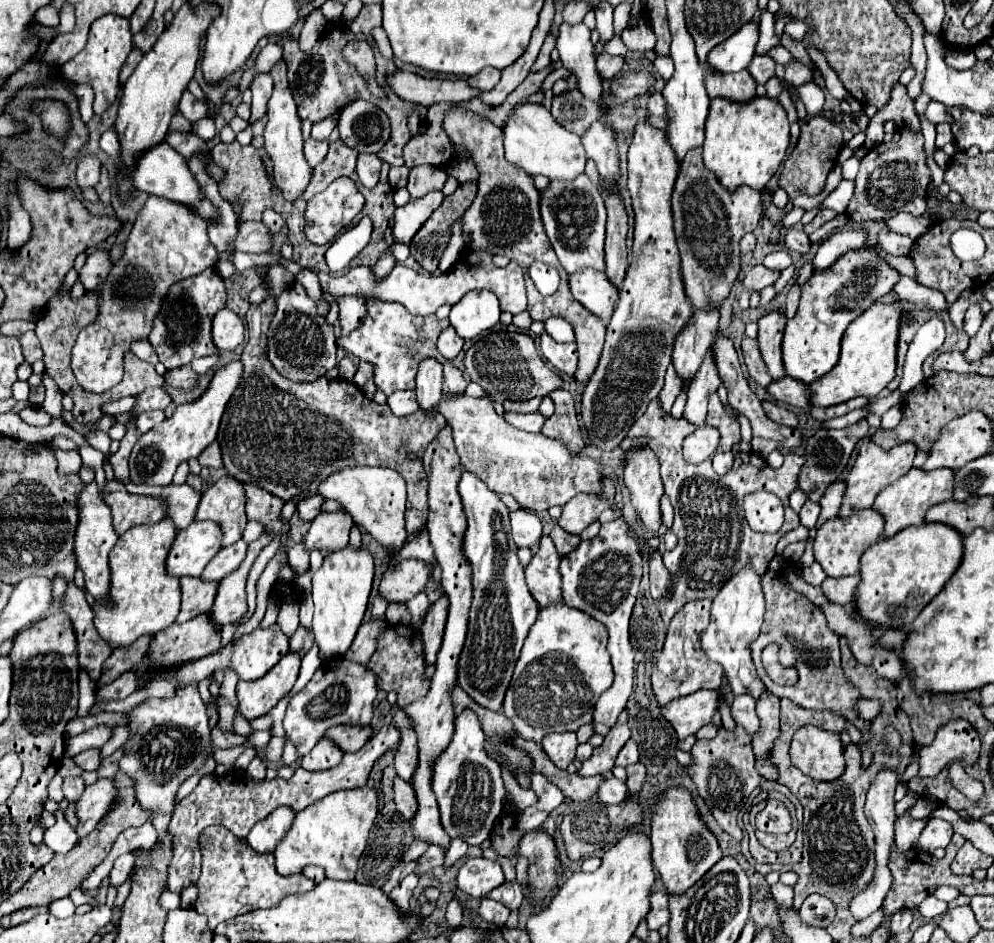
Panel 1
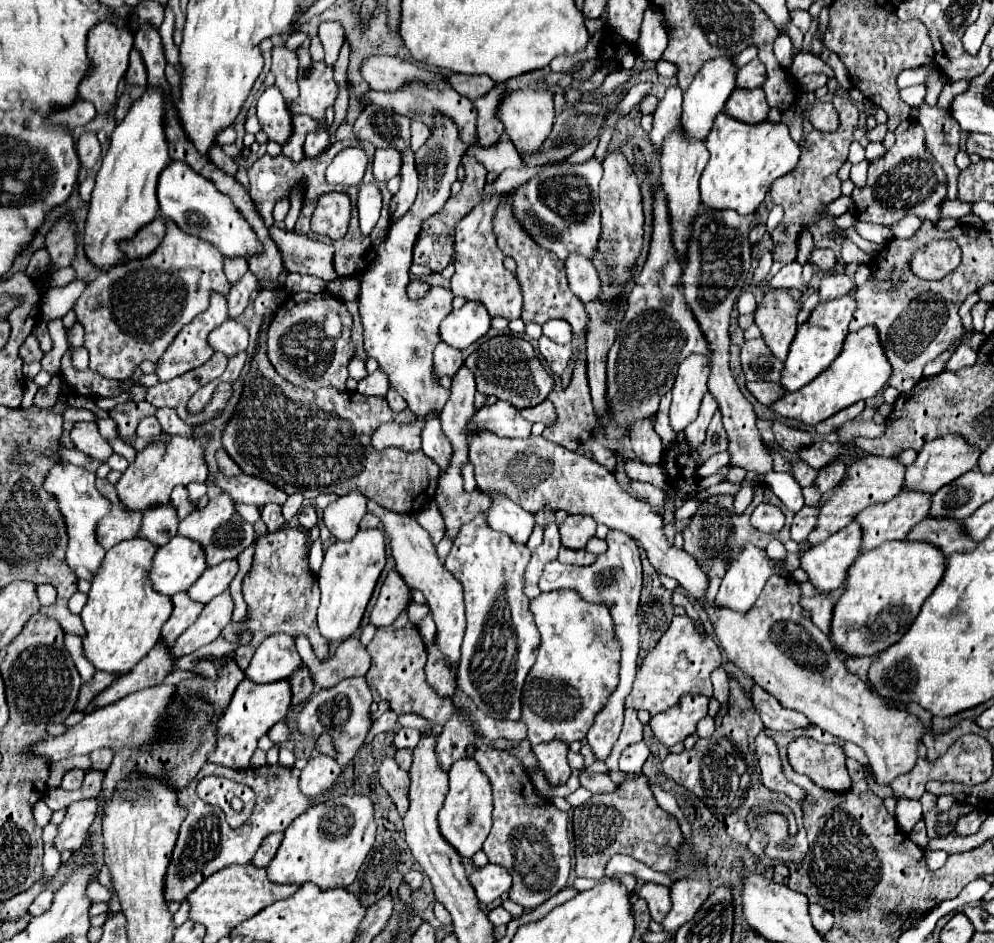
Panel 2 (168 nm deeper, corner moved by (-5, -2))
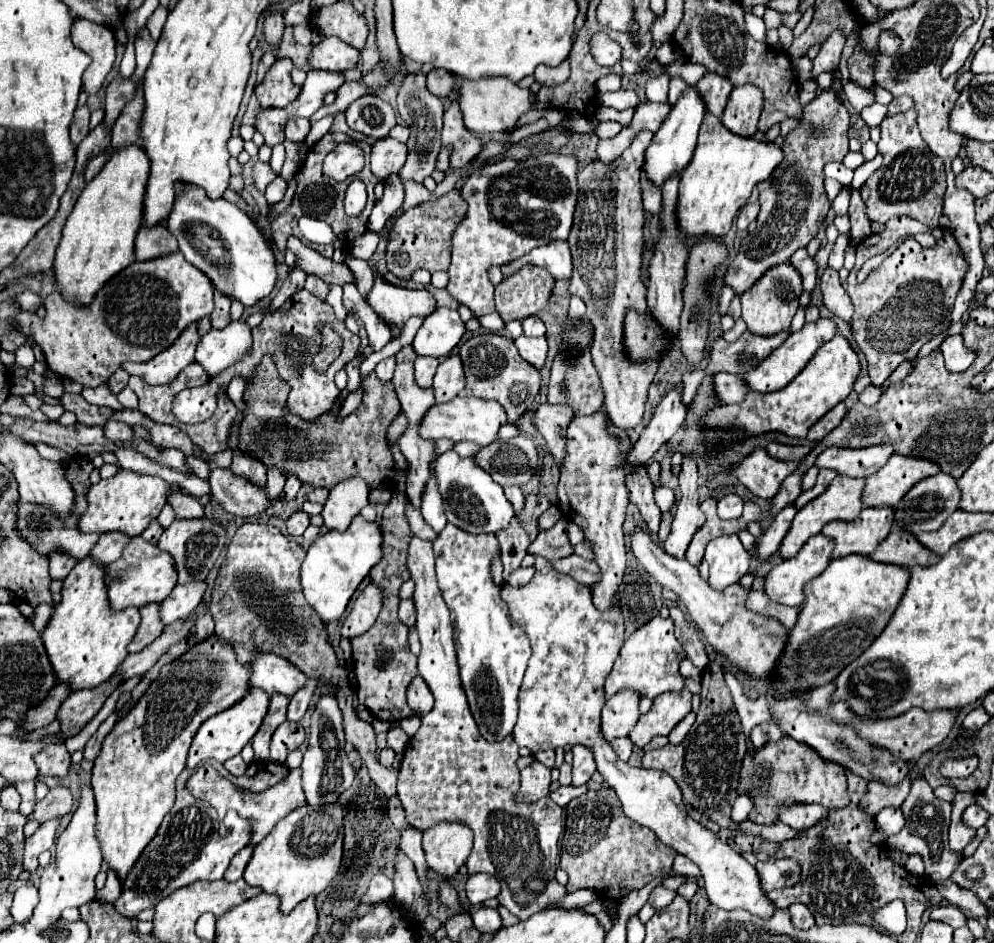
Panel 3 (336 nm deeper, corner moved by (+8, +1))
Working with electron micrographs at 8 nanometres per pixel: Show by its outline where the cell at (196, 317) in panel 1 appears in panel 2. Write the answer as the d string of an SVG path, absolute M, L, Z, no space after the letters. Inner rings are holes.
M213 294L211 296L211 306L203 314L199 314L199 318L195 318L191 324L187 324L177 334L177 338L167 348L167 352L159 358L157 368L155 368L155 374L157 374L159 382L167 382L167 380L171 380L175 376L181 376L181 374L185 374L185 372L189 372L189 370L205 364L213 356L213 350L211 350L211 346L207 342L207 336L209 336L211 330L215 330L217 326L221 326L225 320L227 320L227 302L225 302L225 298L221 294Z

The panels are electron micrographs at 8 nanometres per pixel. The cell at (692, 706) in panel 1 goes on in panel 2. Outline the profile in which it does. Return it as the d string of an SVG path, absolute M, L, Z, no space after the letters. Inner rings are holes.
M685 694L679 700L679 706L655 714L649 728L653 730L653 736L669 748L695 732L697 722L707 716L707 704L709 698L703 694Z

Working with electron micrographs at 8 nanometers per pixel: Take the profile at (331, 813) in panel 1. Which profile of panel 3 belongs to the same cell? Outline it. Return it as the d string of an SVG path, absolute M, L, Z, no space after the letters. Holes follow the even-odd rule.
M328 803L298 807L290 811L256 845L256 851L244 871L246 883L262 887L264 893L280 895L280 911L290 913L308 895L318 895L336 877L344 851L344 805Z

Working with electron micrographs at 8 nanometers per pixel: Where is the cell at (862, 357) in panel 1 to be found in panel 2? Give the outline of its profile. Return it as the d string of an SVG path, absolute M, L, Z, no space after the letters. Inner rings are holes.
M867 326L845 338L841 354L827 370L823 370L823 374L819 374L819 378L803 386L803 390L785 394L777 402L773 402L769 408L777 412L779 416L799 420L807 426L817 426L819 422L831 418L839 410L879 394L887 386L889 376L891 376L891 364L887 362L883 346L879 344L879 334L873 326Z

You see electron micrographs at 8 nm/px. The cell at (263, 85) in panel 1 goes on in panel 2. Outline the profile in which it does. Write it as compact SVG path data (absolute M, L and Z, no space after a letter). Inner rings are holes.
M269 86L261 94L257 102L257 116L269 140L283 144L287 138L291 138L291 114L277 86Z

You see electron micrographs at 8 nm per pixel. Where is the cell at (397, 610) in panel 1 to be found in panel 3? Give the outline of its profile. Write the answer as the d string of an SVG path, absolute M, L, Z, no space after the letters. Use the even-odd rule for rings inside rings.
M404 599L400 601L400 609L398 609L398 617L406 627L414 627L416 623L416 611L414 611L414 603L412 599Z

